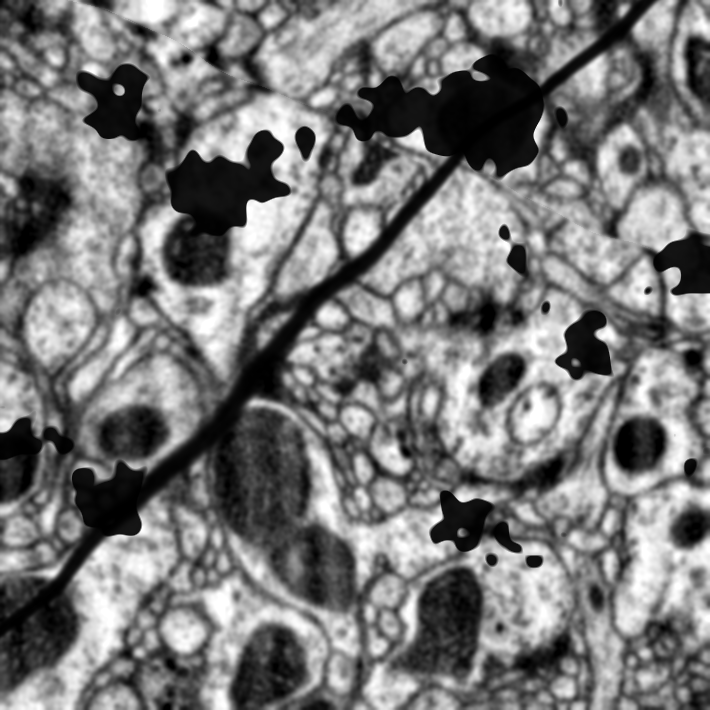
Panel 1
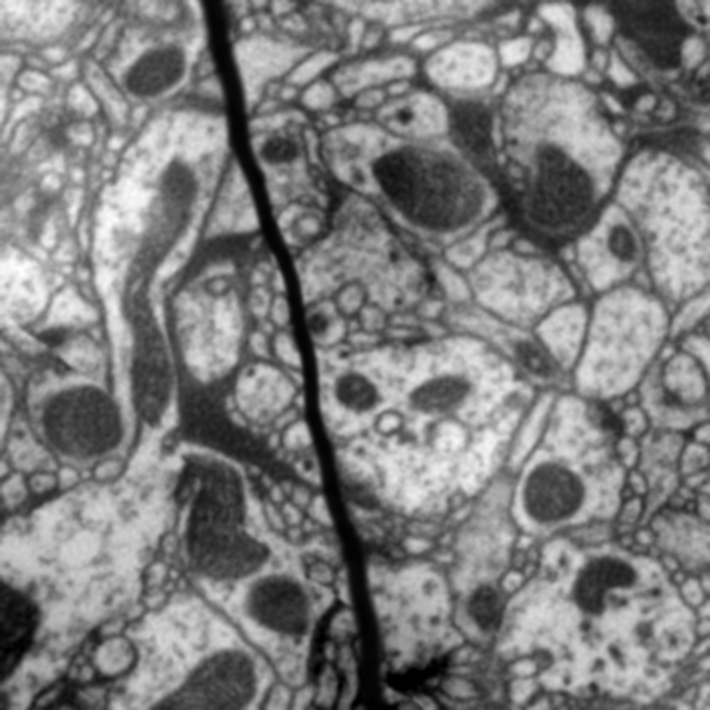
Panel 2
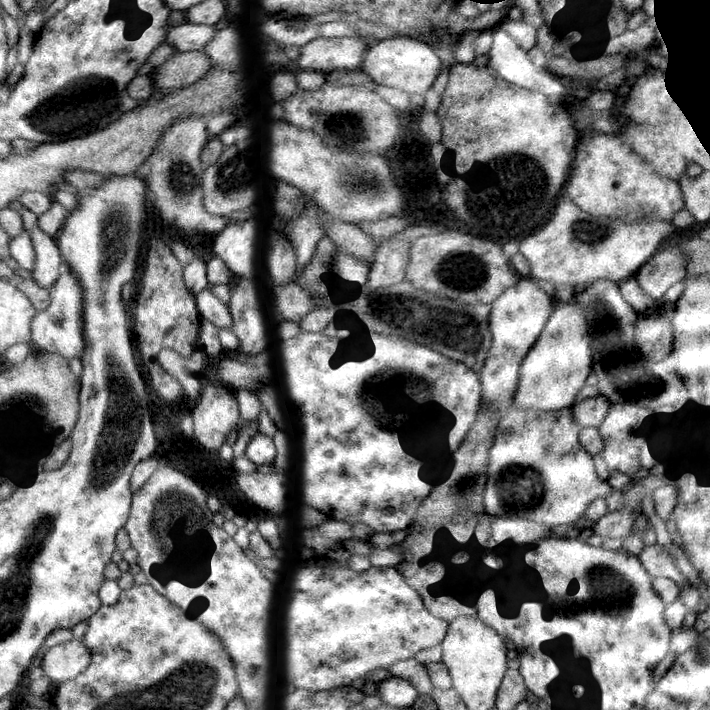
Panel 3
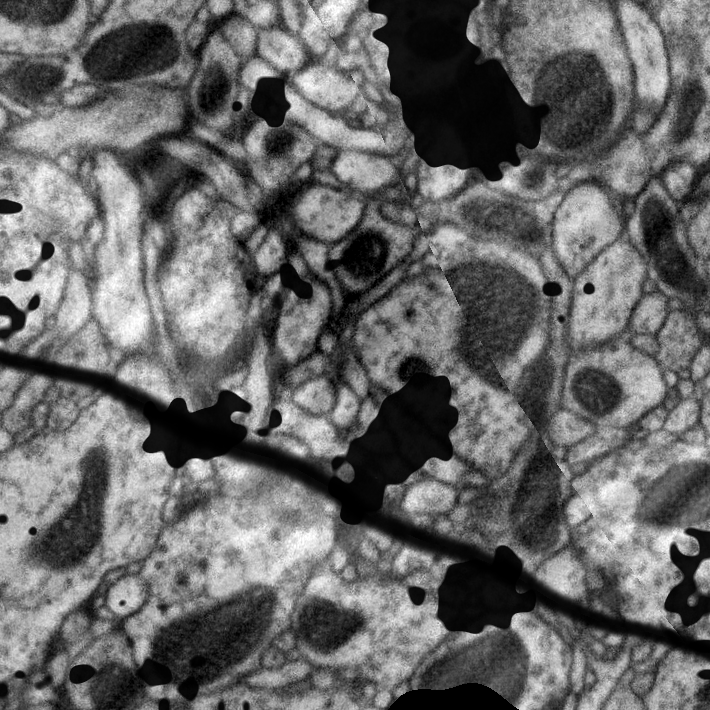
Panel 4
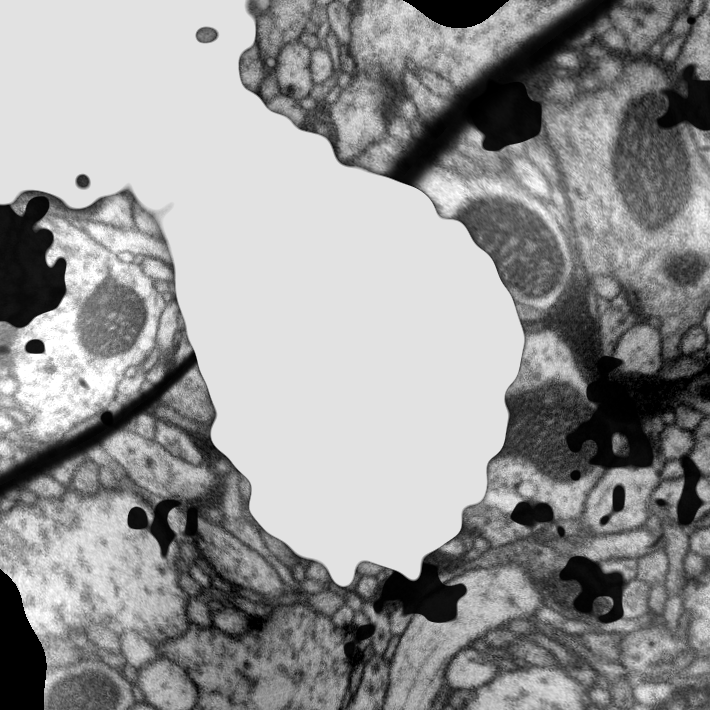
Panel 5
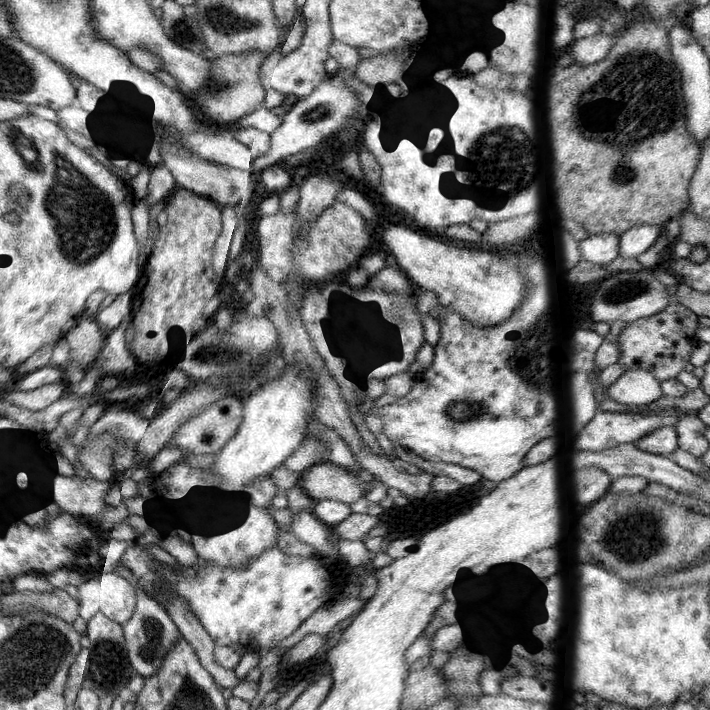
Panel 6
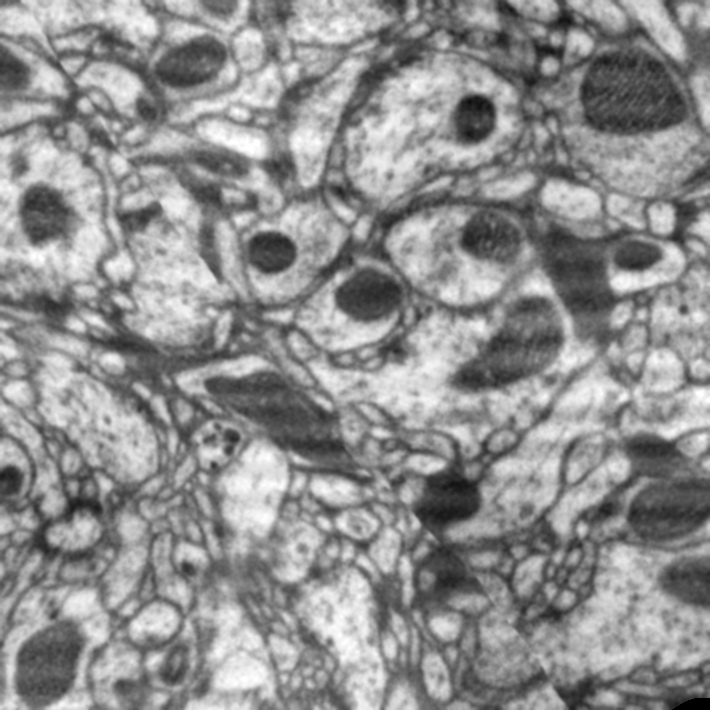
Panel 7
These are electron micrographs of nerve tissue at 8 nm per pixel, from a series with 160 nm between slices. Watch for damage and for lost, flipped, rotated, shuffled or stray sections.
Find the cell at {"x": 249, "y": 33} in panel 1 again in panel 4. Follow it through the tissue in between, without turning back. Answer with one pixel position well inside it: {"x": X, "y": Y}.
{"x": 238, "y": 29}

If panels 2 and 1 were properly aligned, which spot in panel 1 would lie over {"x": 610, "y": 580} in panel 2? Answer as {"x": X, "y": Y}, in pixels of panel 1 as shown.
{"x": 707, "y": 537}

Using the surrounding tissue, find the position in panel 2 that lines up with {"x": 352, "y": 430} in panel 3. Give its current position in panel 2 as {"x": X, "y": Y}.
{"x": 416, "y": 421}

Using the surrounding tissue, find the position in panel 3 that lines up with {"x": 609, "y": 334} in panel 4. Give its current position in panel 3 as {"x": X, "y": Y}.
{"x": 542, "y": 429}

